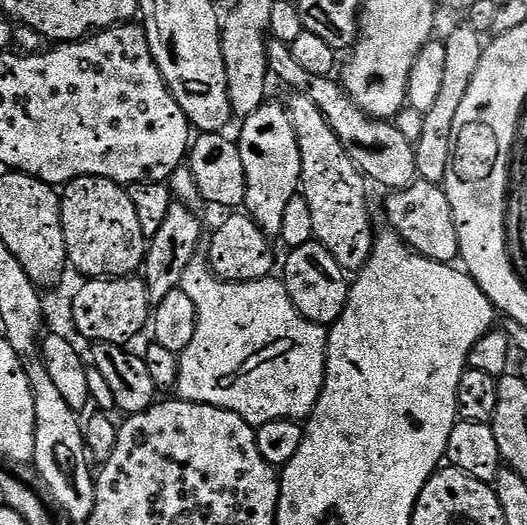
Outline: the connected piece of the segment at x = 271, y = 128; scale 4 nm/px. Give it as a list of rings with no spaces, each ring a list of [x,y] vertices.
[[[285,104],[261,105],[241,122],[242,134],[236,137],[240,159],[246,176],[245,212],[271,239],[281,238],[284,211],[294,197],[299,196],[302,184],[300,147],[296,143],[296,127],[292,127],[289,108]]]

